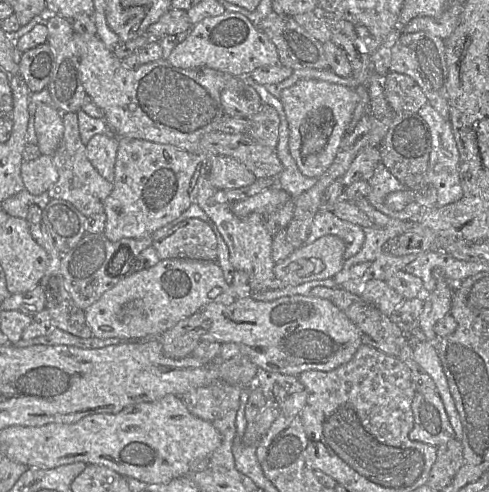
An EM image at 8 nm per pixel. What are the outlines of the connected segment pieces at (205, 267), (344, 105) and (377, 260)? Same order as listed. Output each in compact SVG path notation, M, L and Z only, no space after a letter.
M172 258L161 260L149 269L135 271L122 279L85 311L85 317L94 337L137 339L145 336L161 336L179 321L192 316L210 303L229 305L238 298L234 287L225 281L223 271L216 261Z
M302 79L281 91L280 100L289 126L289 147L303 175L319 178L333 163L359 95L353 88L317 79Z
M419 217L410 219L406 221L406 223L399 223L399 225L364 227L365 240L363 246L357 254L345 259L342 270L333 278L337 288L342 288L357 296L361 296L368 281L375 279L386 282L396 272L403 270L408 264L416 259L417 255L408 254L403 256L393 256L384 252L382 247L389 239L409 231L418 224Z

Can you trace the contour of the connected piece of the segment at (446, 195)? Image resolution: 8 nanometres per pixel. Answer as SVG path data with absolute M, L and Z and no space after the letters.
M428 102L417 112L426 122L431 136L431 152L426 183L437 191L436 207L462 198L459 175L459 150L450 119L443 118Z

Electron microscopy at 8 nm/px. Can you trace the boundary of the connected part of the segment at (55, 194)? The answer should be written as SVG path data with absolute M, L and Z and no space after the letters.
M63 113L63 125L63 137L52 155L59 178L48 190L49 197L70 202L87 218L94 214L104 213L104 203L113 189L113 183L103 178L89 161L86 145L80 138L77 113Z

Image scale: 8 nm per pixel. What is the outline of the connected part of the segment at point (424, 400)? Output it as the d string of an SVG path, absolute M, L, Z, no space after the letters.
M436 392L415 393L412 410L414 427L409 432L413 441L424 442L438 447L451 439L455 439L443 401Z

